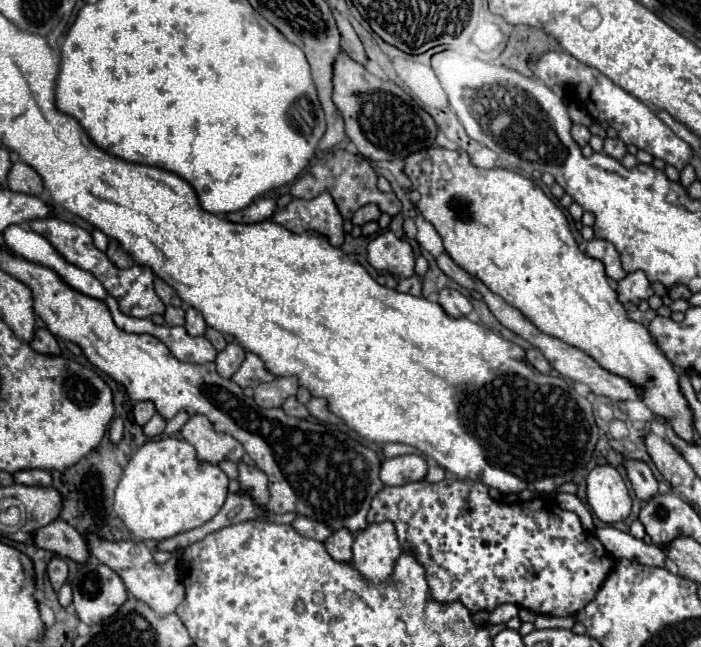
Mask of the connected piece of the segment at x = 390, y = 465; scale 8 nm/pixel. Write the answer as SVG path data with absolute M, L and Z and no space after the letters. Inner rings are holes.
M395 456L383 460L381 464L381 482L385 486L403 486L409 482L423 480L427 474L427 462L421 456Z

